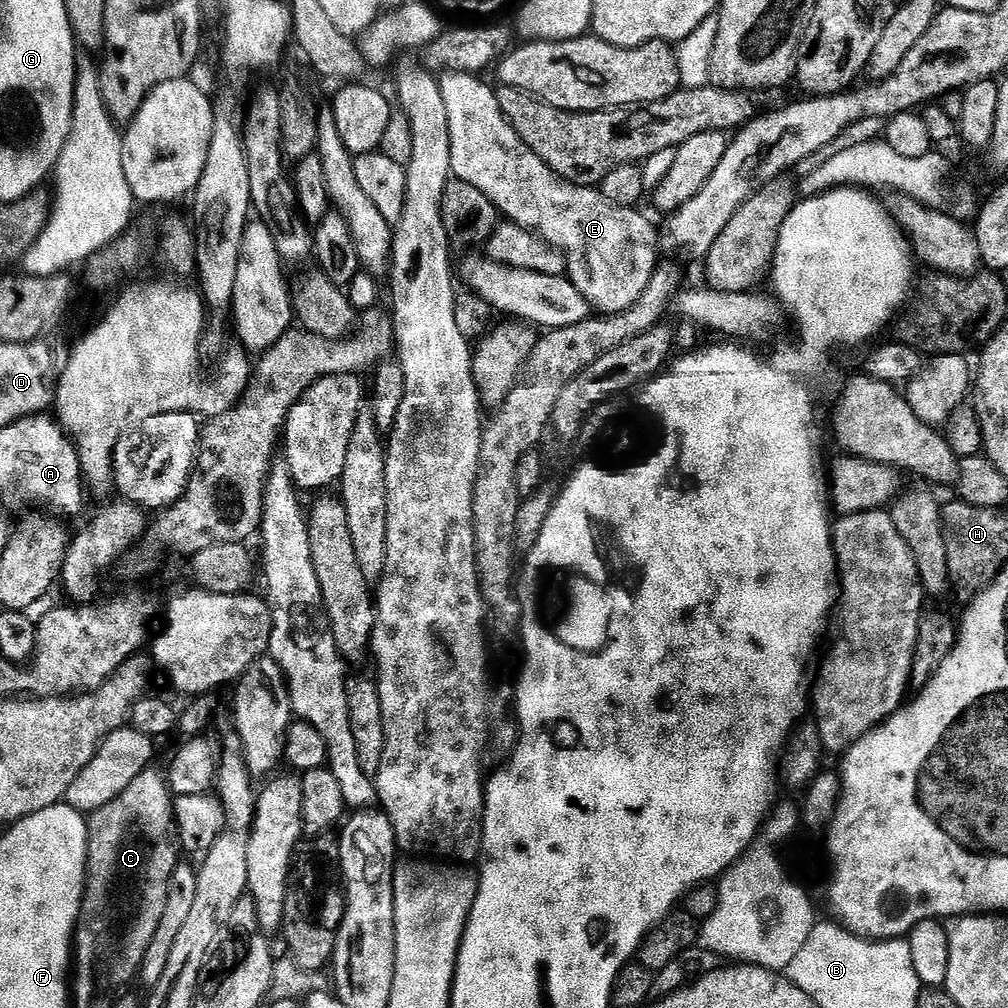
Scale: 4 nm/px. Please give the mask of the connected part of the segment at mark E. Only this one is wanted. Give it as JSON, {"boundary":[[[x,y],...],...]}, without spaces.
{"boundary":[[[448,74],[440,80],[442,98],[446,98],[446,115],[450,118],[450,162],[452,163],[453,177],[462,182],[469,183],[471,186],[476,186],[493,203],[499,215],[507,218],[511,223],[519,224],[522,228],[531,229],[533,226],[536,226],[532,224],[536,224],[540,220],[540,228],[538,227],[539,235],[547,240],[553,248],[558,248],[563,252],[566,261],[566,275],[578,290],[578,294],[582,294],[584,303],[589,309],[597,308],[600,311],[597,313],[603,314],[608,318],[626,312],[630,306],[634,306],[634,302],[638,302],[638,298],[642,298],[642,290],[646,290],[646,286],[650,283],[650,278],[654,274],[657,263],[661,259],[661,249],[658,247],[658,228],[655,228],[640,213],[640,210],[636,208],[613,208],[610,202],[606,202],[606,198],[598,195],[595,187],[586,184],[571,184],[570,181],[563,180],[549,164],[542,162],[542,158],[538,158],[538,154],[534,154],[525,146],[522,138],[512,129],[510,121],[504,117],[502,109],[499,108],[498,98],[496,97],[493,85],[483,84],[480,80],[483,79],[476,74],[470,76]]]}

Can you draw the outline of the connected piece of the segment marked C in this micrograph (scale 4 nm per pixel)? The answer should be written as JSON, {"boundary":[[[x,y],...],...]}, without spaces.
{"boundary":[[[155,770],[138,774],[138,778],[134,778],[134,782],[130,782],[130,786],[126,786],[126,790],[122,790],[122,794],[118,794],[118,798],[114,798],[114,802],[106,802],[106,806],[102,806],[102,810],[91,813],[87,817],[87,822],[88,879],[84,882],[84,904],[80,907],[80,922],[74,937],[74,968],[75,971],[80,971],[77,976],[76,973],[74,976],[74,1000],[77,1005],[94,999],[99,988],[108,988],[111,984],[124,984],[135,972],[141,971],[146,950],[150,946],[150,942],[154,942],[154,930],[158,930],[158,922],[162,922],[162,910],[166,910],[168,883],[178,863],[178,857],[176,857],[178,848],[174,843],[174,796],[168,787],[167,779],[161,773],[159,776]]]}

